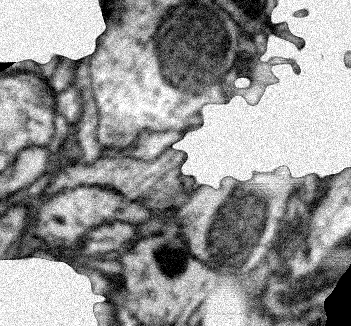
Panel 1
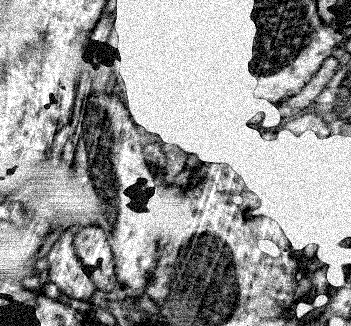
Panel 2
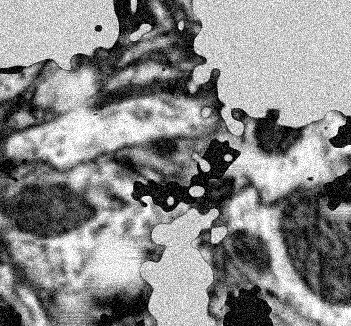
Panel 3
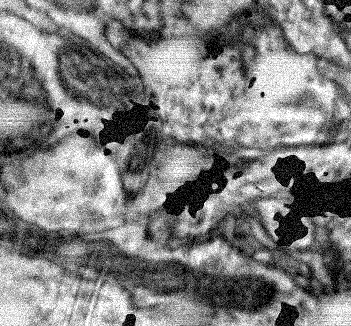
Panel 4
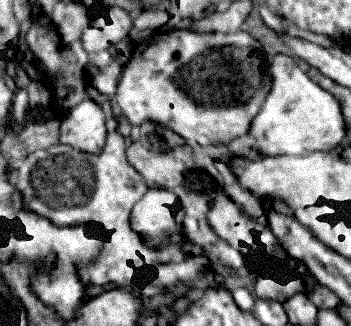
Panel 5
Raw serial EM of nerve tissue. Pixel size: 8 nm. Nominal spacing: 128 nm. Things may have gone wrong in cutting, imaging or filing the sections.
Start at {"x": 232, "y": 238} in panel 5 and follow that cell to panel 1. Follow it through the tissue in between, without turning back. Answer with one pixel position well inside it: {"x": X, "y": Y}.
{"x": 61, "y": 220}

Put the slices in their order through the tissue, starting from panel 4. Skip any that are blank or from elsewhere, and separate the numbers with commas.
4, 3, 2, 1, 5

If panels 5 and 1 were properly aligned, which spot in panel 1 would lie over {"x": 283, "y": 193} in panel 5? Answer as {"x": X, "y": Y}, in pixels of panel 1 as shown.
{"x": 114, "y": 255}

